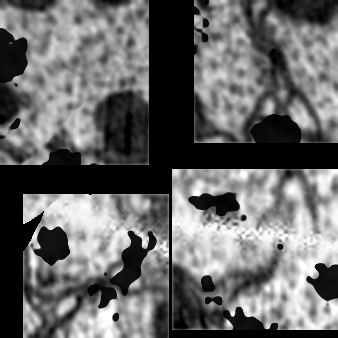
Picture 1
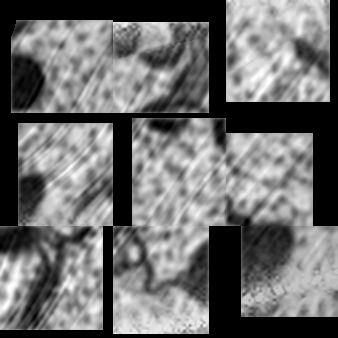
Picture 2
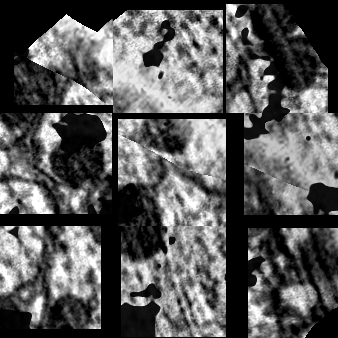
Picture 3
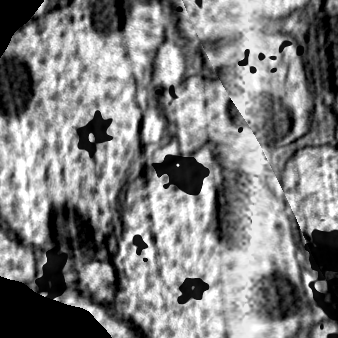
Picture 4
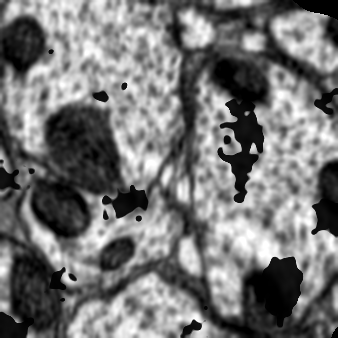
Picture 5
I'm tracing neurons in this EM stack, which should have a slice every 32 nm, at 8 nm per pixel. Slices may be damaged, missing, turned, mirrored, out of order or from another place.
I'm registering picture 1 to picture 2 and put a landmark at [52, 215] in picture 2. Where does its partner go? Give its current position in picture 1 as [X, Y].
[332, 225]

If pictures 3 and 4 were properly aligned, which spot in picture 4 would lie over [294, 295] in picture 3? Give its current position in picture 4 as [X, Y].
[102, 272]

